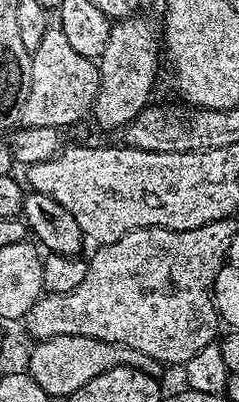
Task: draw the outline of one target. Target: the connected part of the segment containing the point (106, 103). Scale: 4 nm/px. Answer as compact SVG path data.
M119 18L110 27L108 45L98 63L98 95L92 118L106 130L121 131L151 101L150 92L160 58L160 34L146 18Z

